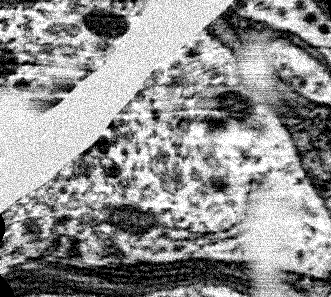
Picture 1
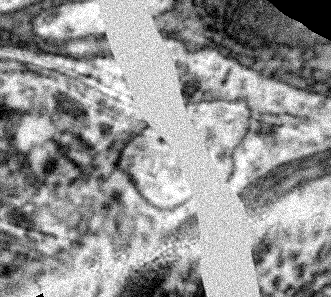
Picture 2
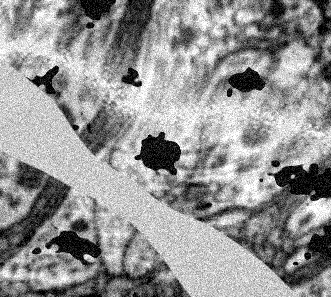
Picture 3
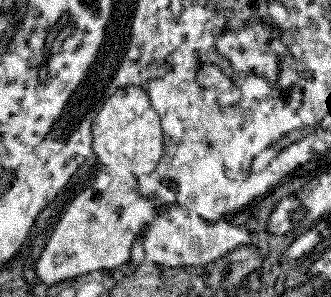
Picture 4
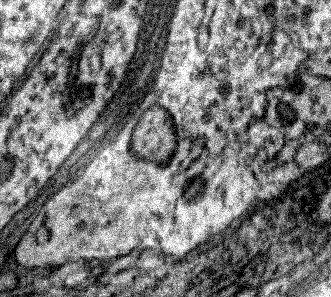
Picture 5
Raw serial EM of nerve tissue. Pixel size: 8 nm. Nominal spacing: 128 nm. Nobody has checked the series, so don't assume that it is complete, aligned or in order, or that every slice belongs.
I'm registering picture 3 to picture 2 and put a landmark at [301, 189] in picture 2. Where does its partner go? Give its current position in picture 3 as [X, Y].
[25, 199]

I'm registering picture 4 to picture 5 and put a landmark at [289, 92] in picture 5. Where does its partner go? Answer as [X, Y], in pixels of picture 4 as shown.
[267, 89]

